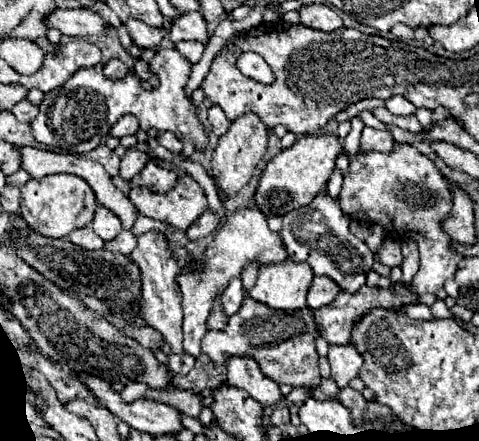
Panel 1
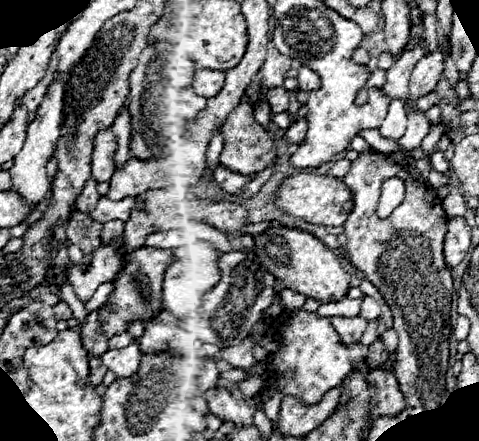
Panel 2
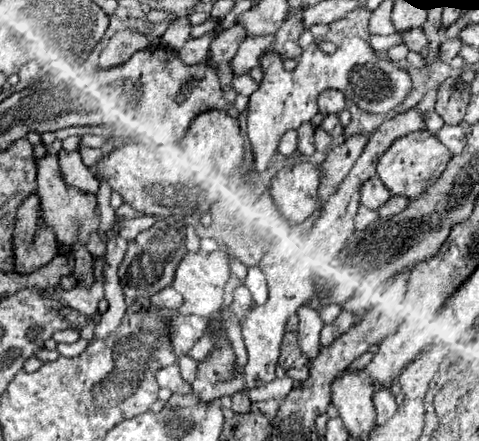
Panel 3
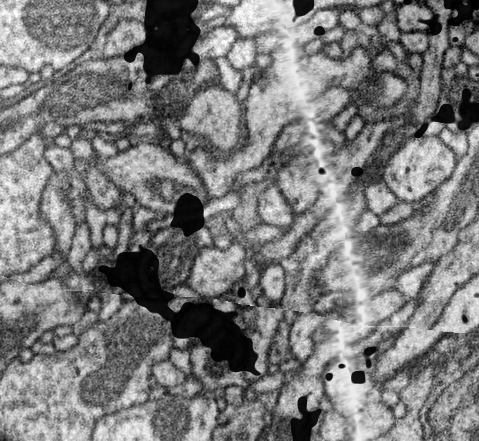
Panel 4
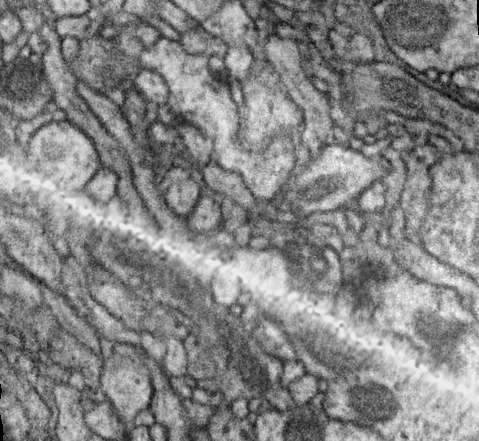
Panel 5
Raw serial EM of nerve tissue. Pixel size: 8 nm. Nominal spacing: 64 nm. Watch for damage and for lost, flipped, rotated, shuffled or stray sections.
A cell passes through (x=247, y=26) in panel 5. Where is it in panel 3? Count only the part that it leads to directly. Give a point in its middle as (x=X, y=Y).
(x=265, y=19)

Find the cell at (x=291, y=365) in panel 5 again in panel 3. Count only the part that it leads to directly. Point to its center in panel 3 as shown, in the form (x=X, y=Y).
(x=188, y=367)

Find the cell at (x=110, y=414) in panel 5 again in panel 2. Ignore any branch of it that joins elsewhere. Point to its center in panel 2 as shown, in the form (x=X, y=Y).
(x=0, y=181)

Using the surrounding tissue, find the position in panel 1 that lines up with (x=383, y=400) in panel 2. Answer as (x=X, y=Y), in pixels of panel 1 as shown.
(x=455, y=123)

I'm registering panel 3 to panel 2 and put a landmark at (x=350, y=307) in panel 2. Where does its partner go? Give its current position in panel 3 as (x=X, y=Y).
(x=96, y=162)

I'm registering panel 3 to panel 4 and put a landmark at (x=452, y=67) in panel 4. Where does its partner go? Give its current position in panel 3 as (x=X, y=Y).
(x=445, y=62)

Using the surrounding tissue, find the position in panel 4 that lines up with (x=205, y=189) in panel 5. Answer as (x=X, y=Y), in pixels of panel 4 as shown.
(x=275, y=186)

